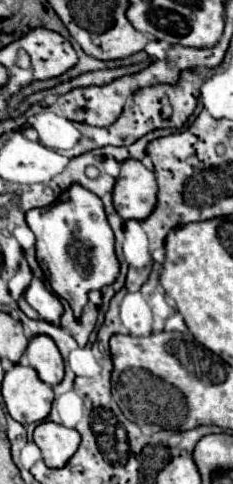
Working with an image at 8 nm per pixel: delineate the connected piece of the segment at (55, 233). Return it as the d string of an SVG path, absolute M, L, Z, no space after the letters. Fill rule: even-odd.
M71 186L51 206L27 212L27 226L37 238L35 250L41 268L53 292L67 300L79 320L89 302L89 292L103 290L119 276L119 260L115 256L115 236L107 224L103 202L81 186Z

